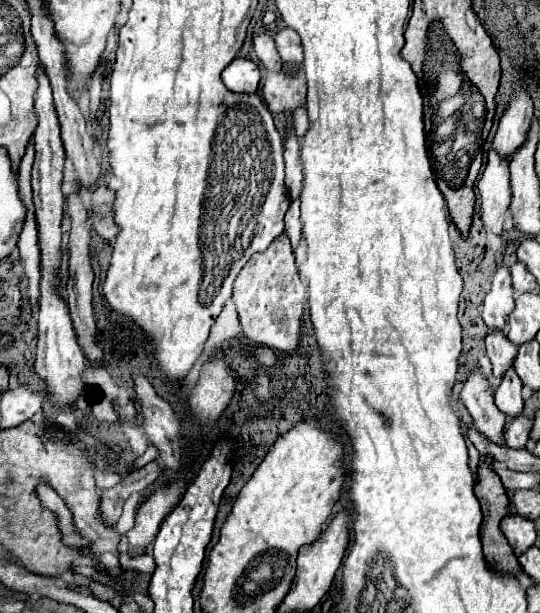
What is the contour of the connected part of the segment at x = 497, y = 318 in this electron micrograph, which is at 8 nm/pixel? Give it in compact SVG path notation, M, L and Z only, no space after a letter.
M500 266L494 274L492 288L484 298L482 318L490 330L502 330L512 310L514 310L514 288L510 280L510 268Z

